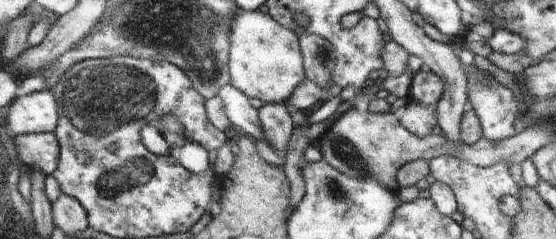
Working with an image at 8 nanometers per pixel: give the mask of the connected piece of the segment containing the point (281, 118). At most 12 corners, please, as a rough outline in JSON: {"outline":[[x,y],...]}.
{"outline":[[280,103],[258,110],[262,140],[282,157],[288,153],[291,109]]}

